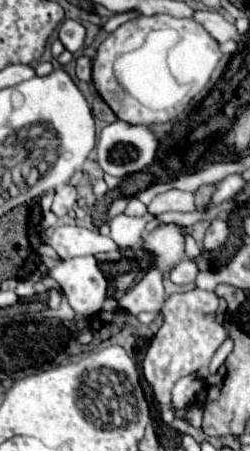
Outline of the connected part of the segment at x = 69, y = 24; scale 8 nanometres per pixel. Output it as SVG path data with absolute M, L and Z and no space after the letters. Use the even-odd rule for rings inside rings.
M64 20L60 26L60 40L66 46L66 50L70 52L78 52L84 44L84 36L86 36L86 28L76 22L76 20Z

